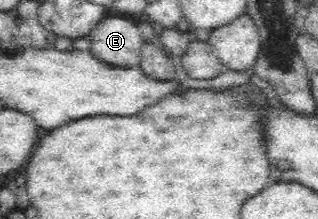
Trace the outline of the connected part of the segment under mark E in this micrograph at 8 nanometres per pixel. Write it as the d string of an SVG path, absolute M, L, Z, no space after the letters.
M122 17L99 19L89 31L89 51L103 63L129 68L141 61L141 49L145 44L140 27Z

